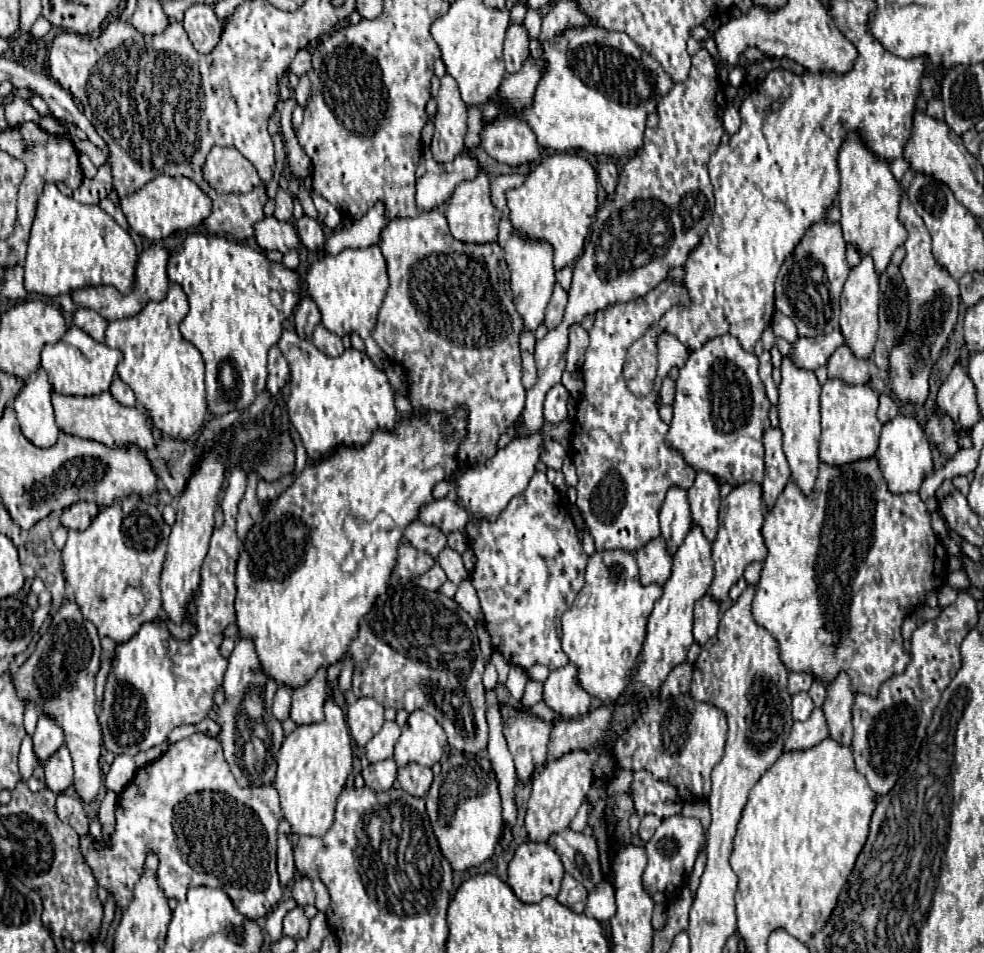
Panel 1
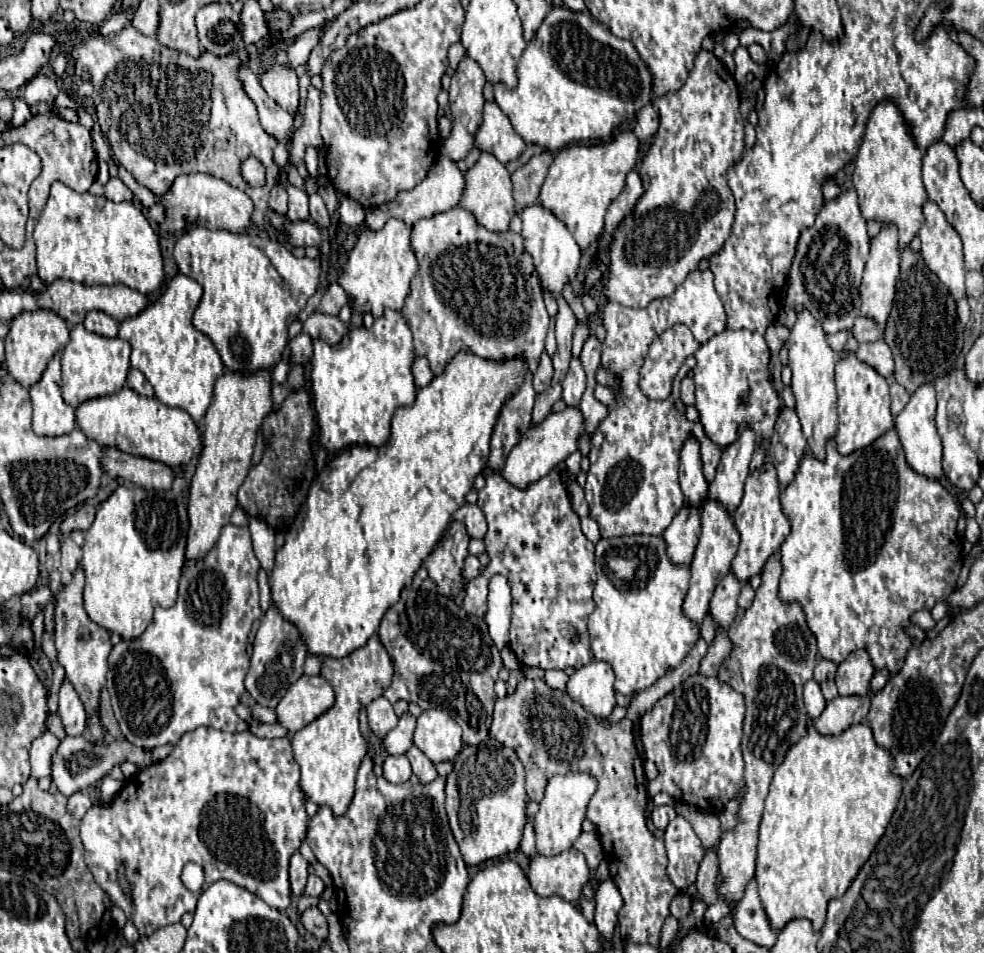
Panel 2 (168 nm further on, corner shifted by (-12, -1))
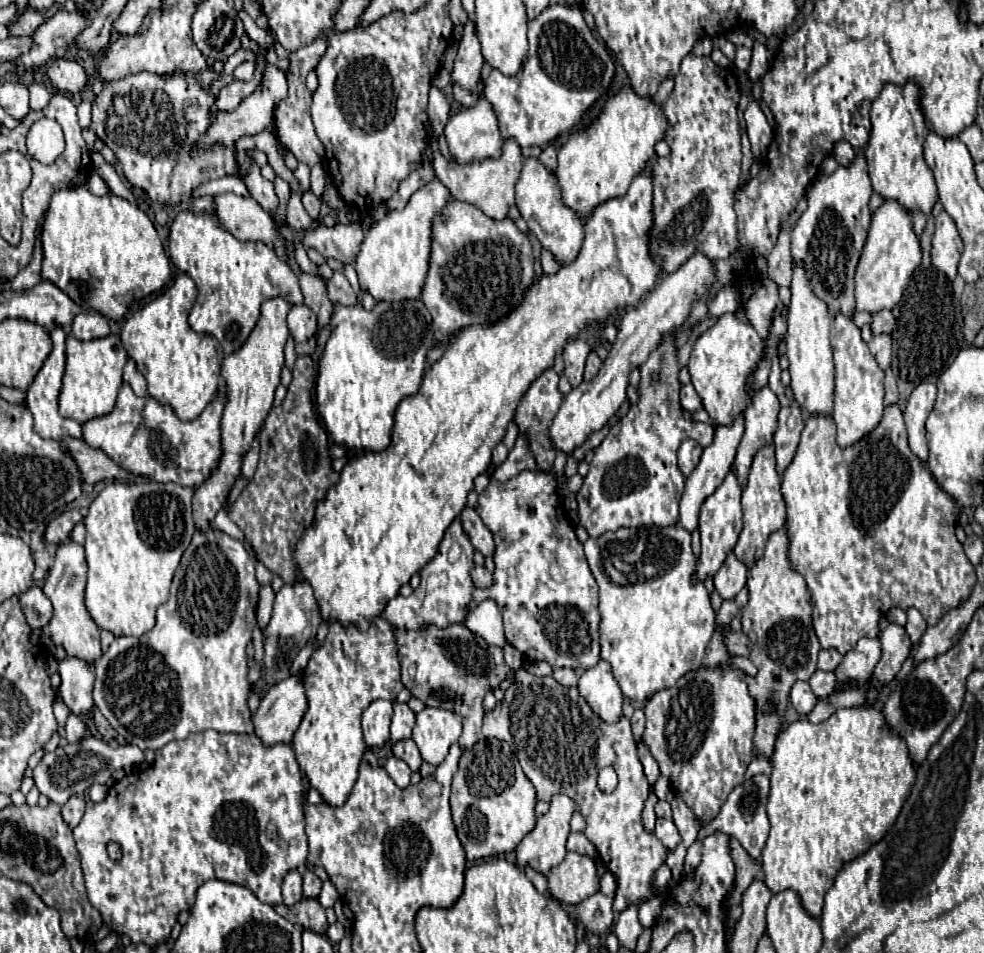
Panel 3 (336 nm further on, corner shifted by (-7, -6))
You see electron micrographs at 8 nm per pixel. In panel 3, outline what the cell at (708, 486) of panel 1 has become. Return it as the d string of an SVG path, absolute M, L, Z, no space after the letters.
M764 386L744 412L744 434L736 452L736 458L732 462L734 474L744 488L746 478L750 474L752 458L754 454L772 442L772 434L776 430L776 416L780 410L780 402L776 394Z

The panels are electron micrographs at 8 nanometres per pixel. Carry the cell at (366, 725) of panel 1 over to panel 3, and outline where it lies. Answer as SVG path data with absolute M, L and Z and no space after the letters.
M374 700L362 712L362 732L370 748L382 748L388 742L392 714L392 702L388 700Z

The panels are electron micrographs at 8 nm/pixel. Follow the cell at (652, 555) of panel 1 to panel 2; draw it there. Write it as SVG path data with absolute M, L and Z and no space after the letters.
M685 503L679 509L679 513L673 517L671 525L663 531L667 553L675 563L683 563L683 565L691 563L691 557L699 541L699 531L701 531L701 511L703 511L703 505L689 507Z

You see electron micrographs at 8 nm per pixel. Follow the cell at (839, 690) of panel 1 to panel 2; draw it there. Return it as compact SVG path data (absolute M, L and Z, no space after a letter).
M865 649L853 651L845 661L839 663L835 683L839 687L839 695L863 695L867 693L867 685L875 673L871 657Z

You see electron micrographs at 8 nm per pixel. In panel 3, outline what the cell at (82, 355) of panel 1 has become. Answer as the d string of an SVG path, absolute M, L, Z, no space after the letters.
M72 334L66 336L66 372L60 390L60 414L72 418L80 424L90 418L108 414L114 404L118 390L122 386L122 370L128 356L116 334L96 338L90 342L76 340Z

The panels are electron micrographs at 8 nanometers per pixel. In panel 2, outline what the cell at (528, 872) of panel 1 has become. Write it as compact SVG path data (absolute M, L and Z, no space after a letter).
M569 849L555 857L537 855L529 863L527 877L537 895L559 895L565 901L573 903L581 897L581 891L591 877L591 871L585 863L583 853L579 853L577 849Z

